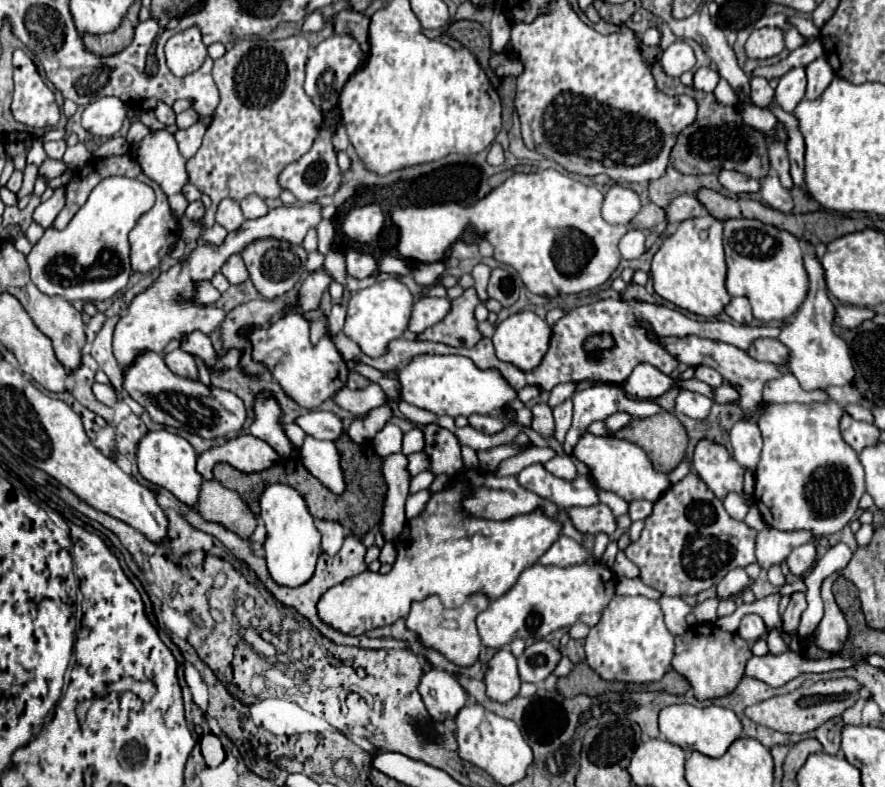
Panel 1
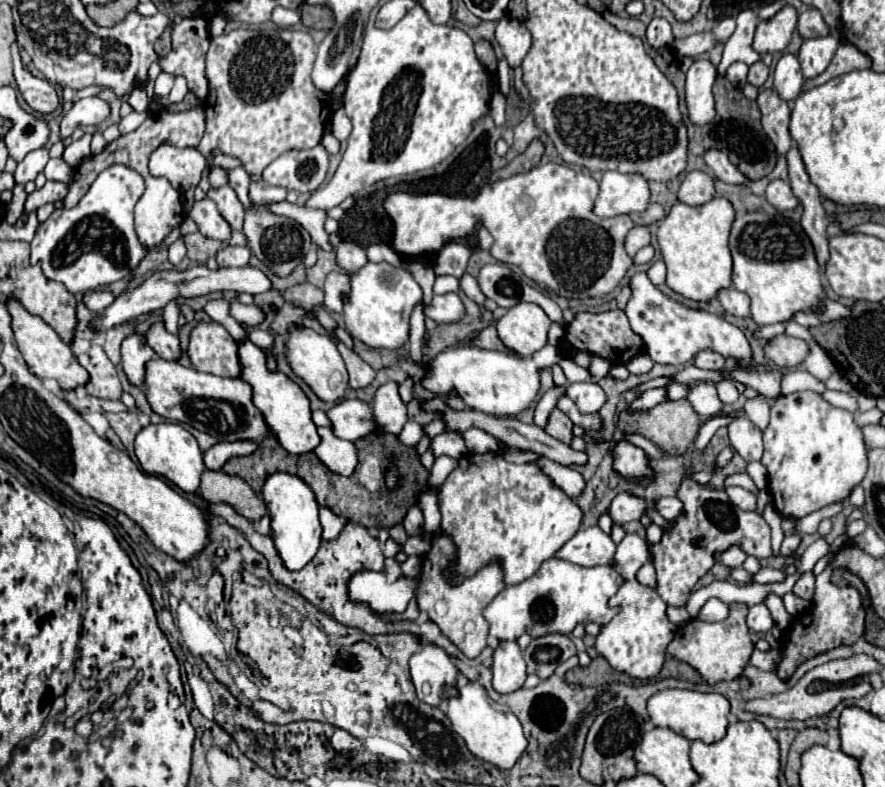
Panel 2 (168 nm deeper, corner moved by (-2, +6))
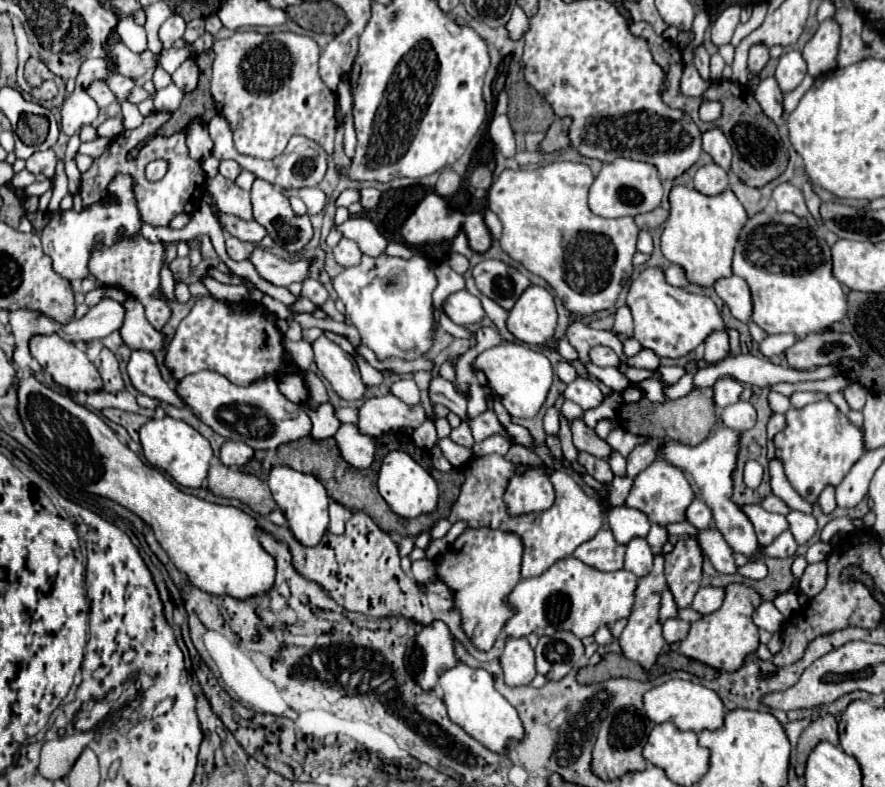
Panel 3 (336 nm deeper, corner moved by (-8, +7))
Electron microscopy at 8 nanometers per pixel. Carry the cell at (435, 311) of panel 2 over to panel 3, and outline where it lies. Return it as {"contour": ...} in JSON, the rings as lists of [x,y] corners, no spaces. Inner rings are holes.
{"contour":[[[460,290],[452,296],[448,296],[448,300],[444,302],[444,310],[450,316],[450,320],[458,326],[480,324],[482,318],[486,316],[480,298],[470,294],[468,290]]]}

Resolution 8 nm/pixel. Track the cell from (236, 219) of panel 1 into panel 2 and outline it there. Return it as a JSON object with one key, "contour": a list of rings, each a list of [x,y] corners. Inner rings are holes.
{"contour":[[[224,185],[224,187],[220,187],[220,189],[210,189],[210,191],[208,191],[208,197],[216,203],[220,215],[230,223],[230,227],[236,229],[236,231],[242,231],[244,207],[242,207],[242,203],[238,201],[234,189],[228,187],[228,185]]]}

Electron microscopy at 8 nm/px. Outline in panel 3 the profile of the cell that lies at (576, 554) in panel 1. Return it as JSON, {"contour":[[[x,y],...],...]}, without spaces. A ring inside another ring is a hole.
{"contour":[[[604,524],[604,528],[592,540],[578,546],[572,556],[596,570],[614,572],[624,568],[624,554],[626,554],[626,546],[618,544],[612,536],[610,526]]]}

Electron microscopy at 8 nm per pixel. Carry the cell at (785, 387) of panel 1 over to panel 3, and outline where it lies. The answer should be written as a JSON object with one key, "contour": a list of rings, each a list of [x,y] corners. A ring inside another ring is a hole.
{"contour":[[[624,362],[620,364],[620,370],[626,374],[626,378],[630,382],[638,382],[638,380],[646,380],[646,378],[652,378],[652,376],[658,376],[656,372],[648,372],[648,370],[638,370],[638,368],[628,368]]]}

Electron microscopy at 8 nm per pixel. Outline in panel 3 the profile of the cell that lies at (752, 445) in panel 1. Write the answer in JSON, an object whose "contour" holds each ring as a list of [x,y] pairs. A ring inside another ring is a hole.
{"contour":[[[736,402],[732,406],[722,408],[720,420],[728,428],[744,432],[744,430],[750,430],[756,424],[756,410],[750,402]]]}

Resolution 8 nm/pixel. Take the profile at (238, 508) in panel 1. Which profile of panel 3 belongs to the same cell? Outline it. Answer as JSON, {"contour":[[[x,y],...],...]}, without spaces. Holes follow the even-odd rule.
{"contour":[[[212,464],[208,470],[208,488],[216,496],[224,498],[236,498],[250,506],[258,514],[270,514],[276,508],[276,502],[260,478],[232,470],[224,464]]]}

